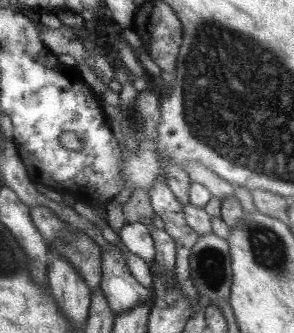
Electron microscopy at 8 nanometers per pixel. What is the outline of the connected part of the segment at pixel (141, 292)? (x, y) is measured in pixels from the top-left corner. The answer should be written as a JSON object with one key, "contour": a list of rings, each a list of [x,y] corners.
{"contour":[[[102,248],[102,289],[115,315],[153,299],[151,288],[144,287],[128,270],[122,249]]]}

